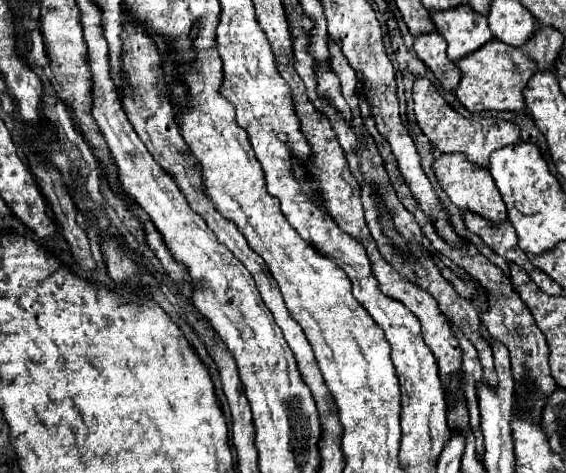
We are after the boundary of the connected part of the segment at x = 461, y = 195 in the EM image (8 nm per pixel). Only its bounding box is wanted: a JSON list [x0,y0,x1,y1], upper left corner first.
[433,153,507,223]

